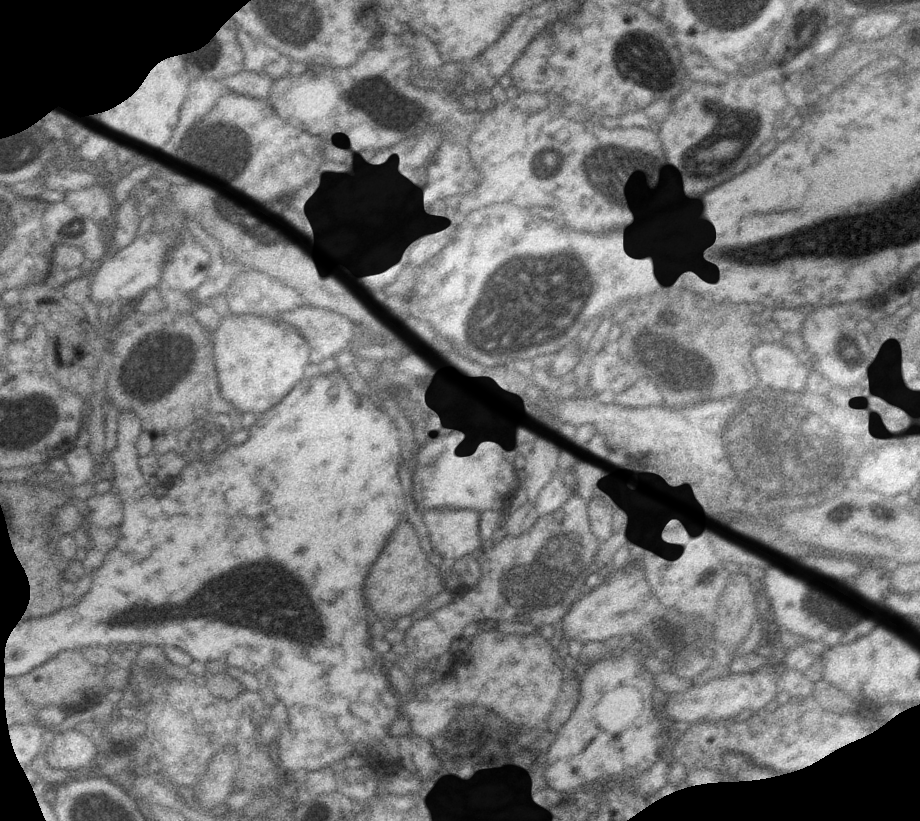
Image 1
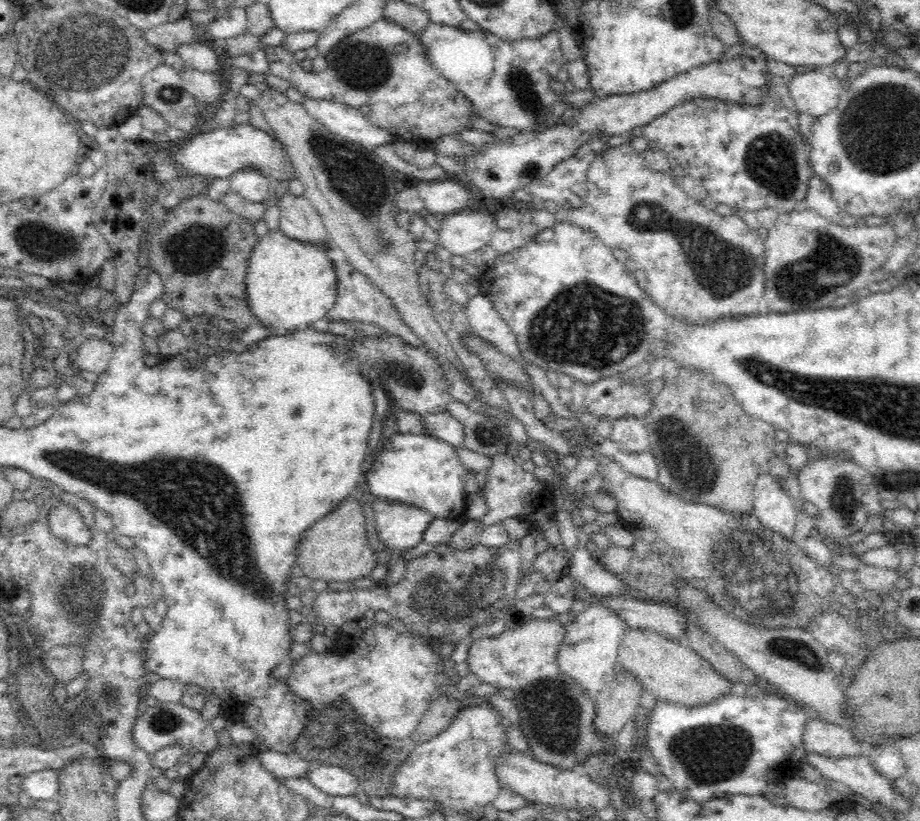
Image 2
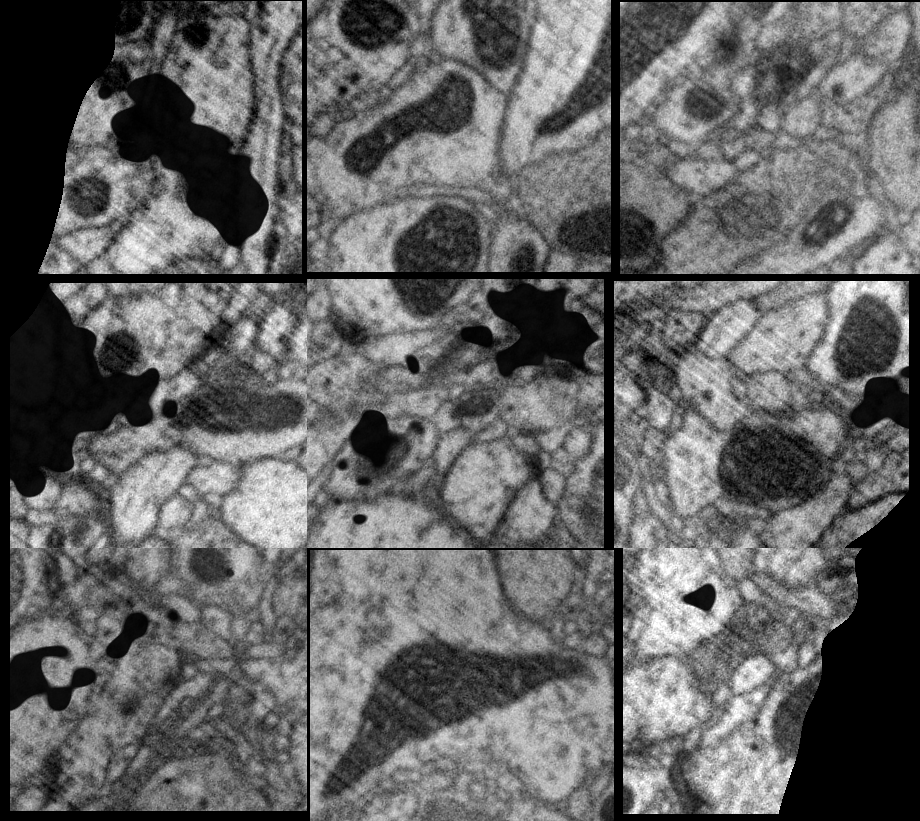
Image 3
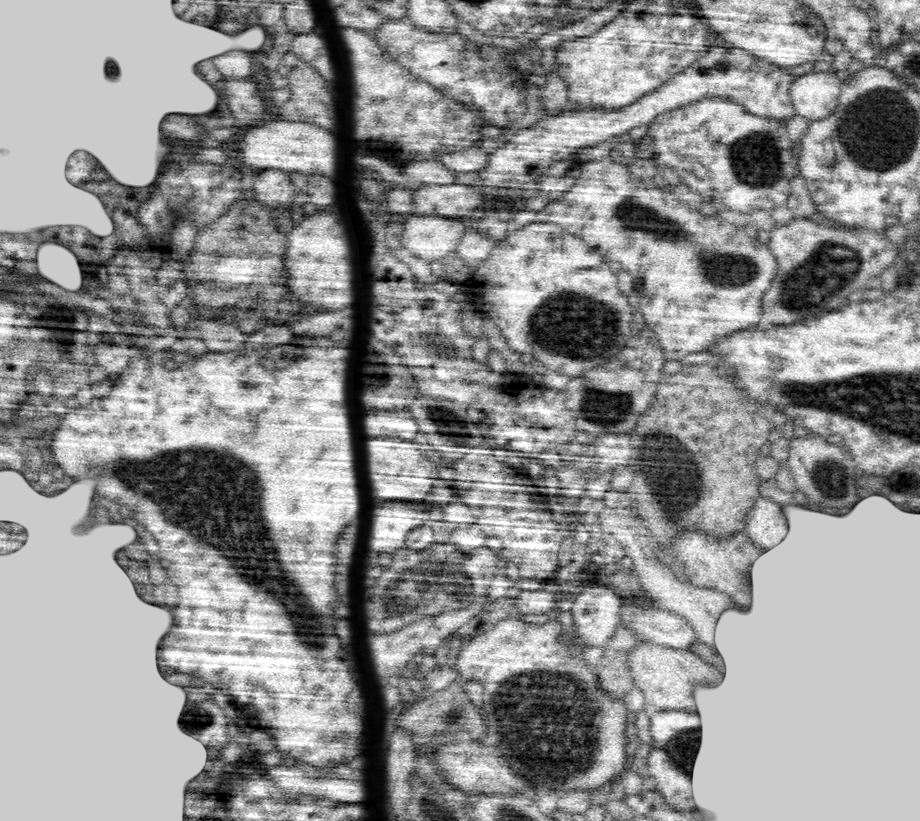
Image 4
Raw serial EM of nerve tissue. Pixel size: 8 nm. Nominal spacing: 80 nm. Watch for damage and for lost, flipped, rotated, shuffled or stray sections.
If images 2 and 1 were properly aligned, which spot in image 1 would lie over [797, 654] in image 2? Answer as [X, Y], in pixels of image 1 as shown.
[857, 509]

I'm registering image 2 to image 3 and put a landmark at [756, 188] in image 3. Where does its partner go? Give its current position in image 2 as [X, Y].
[790, 571]

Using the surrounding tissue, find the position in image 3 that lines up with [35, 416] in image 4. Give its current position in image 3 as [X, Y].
[282, 792]

